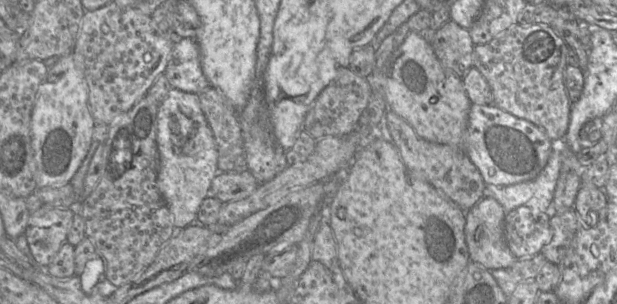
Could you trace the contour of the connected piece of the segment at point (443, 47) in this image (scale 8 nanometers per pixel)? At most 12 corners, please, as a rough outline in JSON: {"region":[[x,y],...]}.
{"region":[[454,21],[431,44],[441,64],[458,77],[473,67],[469,30]]}

